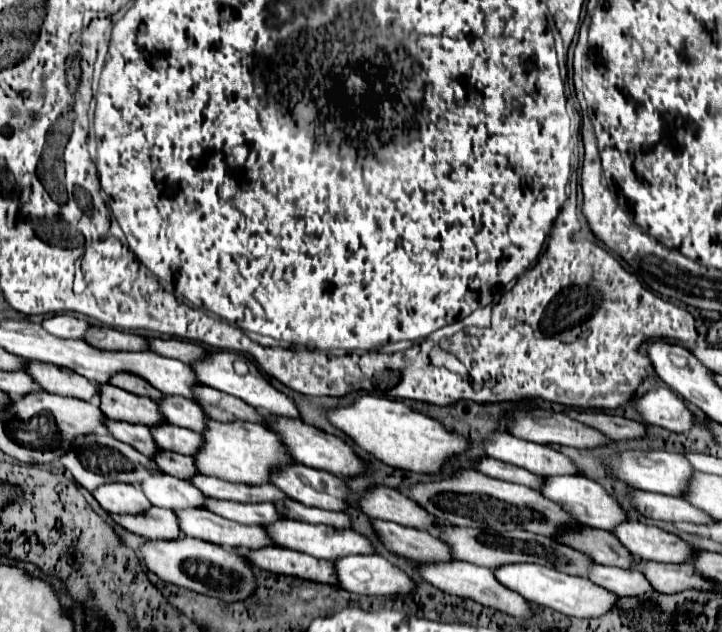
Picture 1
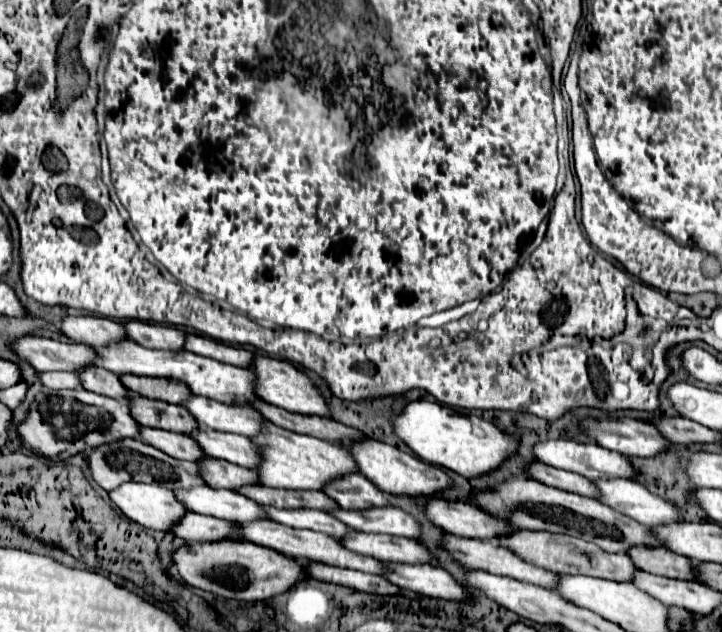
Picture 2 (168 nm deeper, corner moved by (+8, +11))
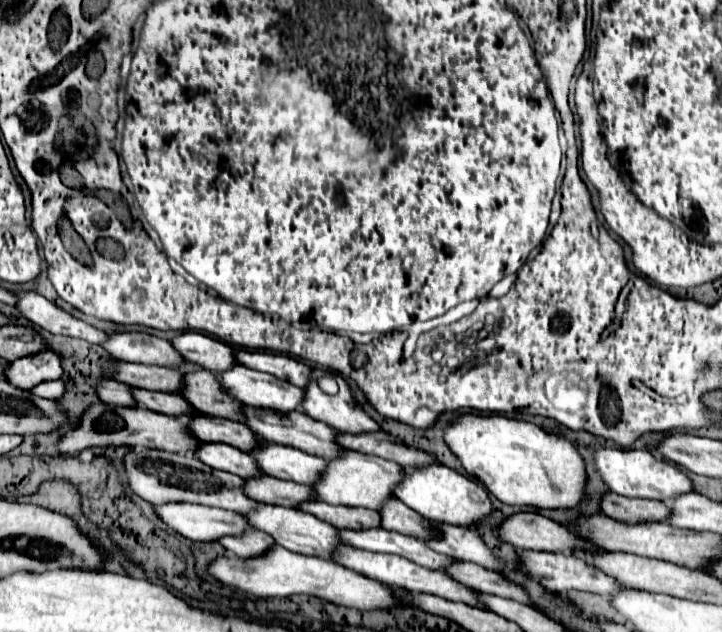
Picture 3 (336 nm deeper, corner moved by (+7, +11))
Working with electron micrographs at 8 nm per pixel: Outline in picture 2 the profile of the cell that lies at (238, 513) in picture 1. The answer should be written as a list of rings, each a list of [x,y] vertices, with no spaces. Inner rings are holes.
[[[262,506],[270,520],[288,524],[292,528],[308,528],[316,532],[326,532],[330,536],[338,536],[338,532],[346,532],[346,524],[326,516],[326,512],[312,510],[312,508],[294,508],[294,510],[280,510],[274,506]]]

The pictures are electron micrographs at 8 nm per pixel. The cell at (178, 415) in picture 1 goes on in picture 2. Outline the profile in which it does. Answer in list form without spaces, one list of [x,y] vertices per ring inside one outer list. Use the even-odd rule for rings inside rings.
[[[188,396],[182,406],[196,418],[202,428],[252,436],[262,426],[262,416],[246,406],[226,406],[204,396]]]

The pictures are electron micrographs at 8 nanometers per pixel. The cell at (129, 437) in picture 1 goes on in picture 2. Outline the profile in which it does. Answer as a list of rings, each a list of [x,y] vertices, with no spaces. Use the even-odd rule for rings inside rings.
[[[140,426],[140,438],[154,446],[160,448],[162,452],[180,458],[180,460],[190,460],[196,462],[204,456],[204,452],[198,448],[198,444],[194,440],[190,440],[186,434],[178,434],[178,432],[166,432],[166,430],[156,430],[156,428],[144,428]]]

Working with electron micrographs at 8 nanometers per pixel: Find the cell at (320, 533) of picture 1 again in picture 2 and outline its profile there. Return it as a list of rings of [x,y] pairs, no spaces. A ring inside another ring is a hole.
[[[348,532],[338,540],[346,550],[372,556],[376,560],[402,560],[402,562],[428,562],[432,564],[432,556],[428,550],[416,540],[392,536],[392,534],[372,534],[372,532]]]

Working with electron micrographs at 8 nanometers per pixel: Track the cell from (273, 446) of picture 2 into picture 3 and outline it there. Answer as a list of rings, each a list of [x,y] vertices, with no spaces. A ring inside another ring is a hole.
[[[355,450],[345,452],[341,458],[329,462],[329,470],[323,474],[319,484],[313,484],[315,492],[319,494],[319,500],[335,506],[361,506],[369,510],[381,510],[389,498],[395,496],[395,488],[403,482],[405,468],[397,462],[361,454]]]

